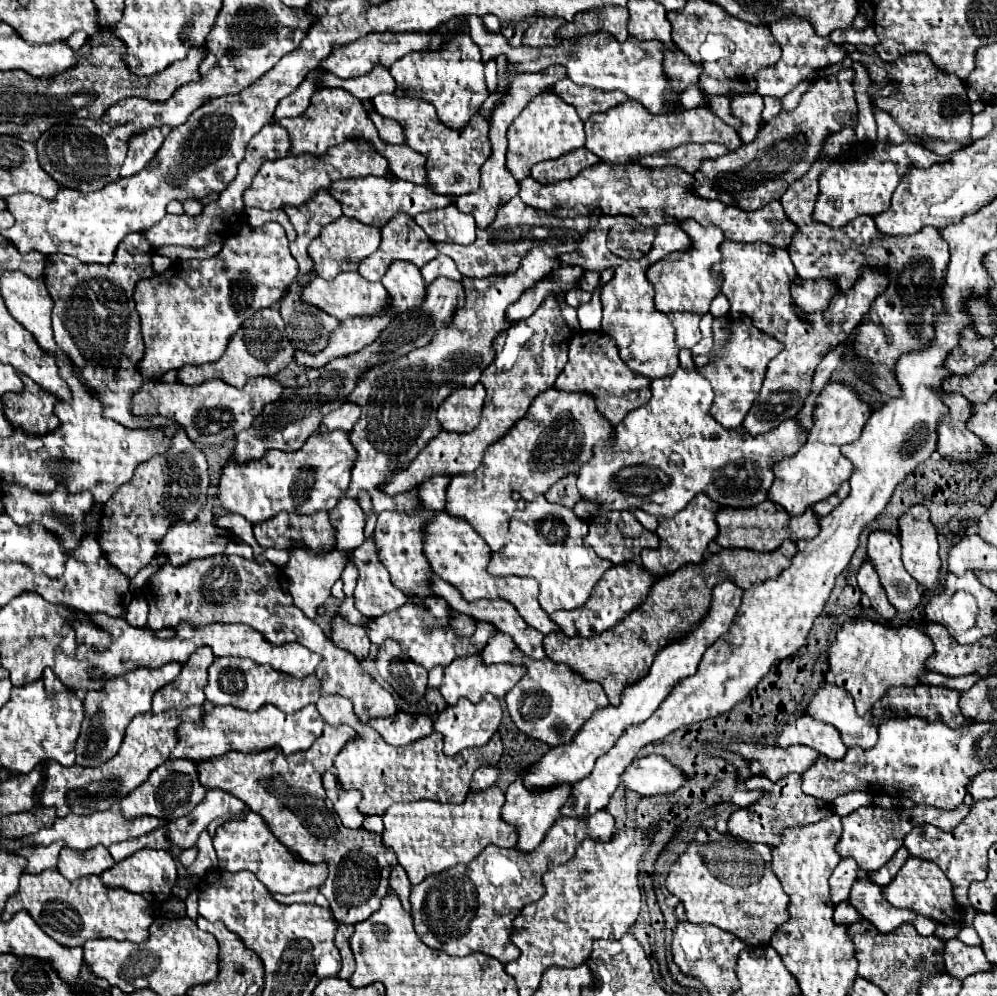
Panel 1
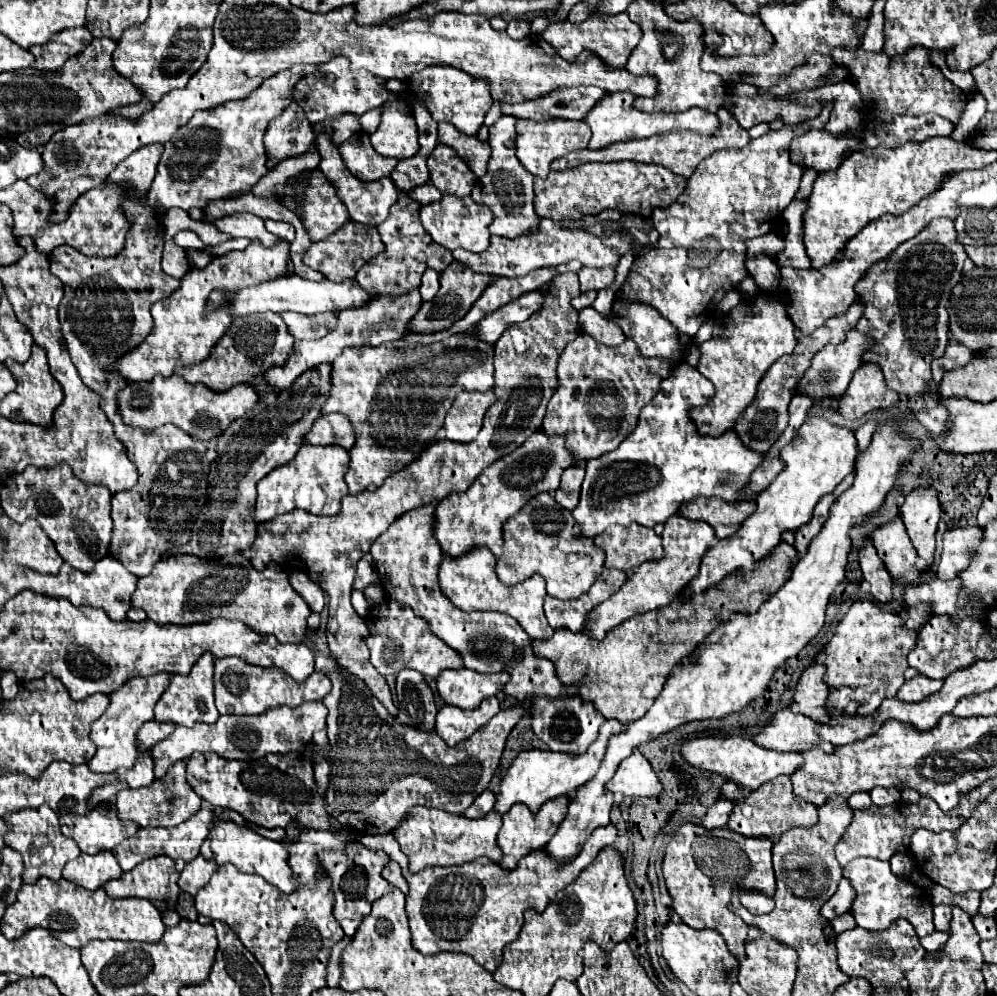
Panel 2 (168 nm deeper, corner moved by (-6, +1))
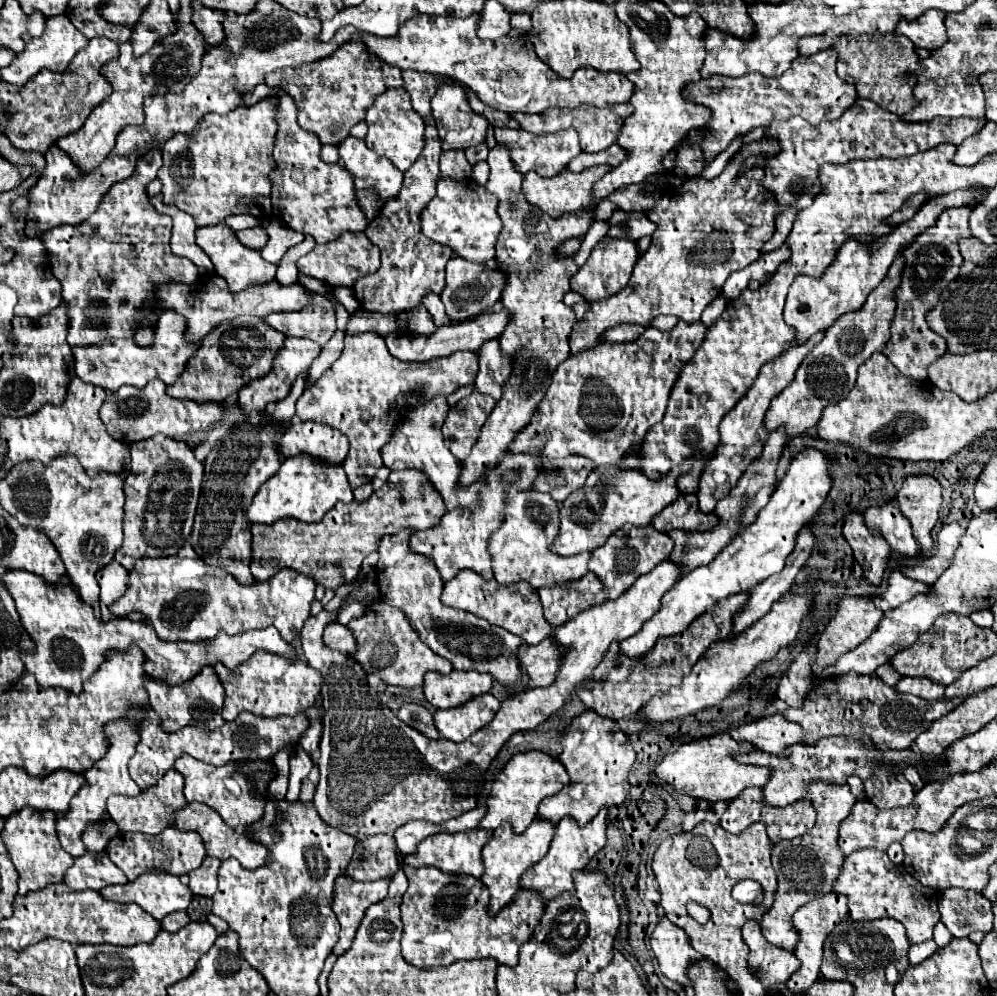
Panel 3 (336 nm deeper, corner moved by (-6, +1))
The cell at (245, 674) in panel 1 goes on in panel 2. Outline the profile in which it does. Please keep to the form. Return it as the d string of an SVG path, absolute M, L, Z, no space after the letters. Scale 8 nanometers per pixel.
M239 658L215 660L215 704L219 714L261 714L275 706L299 706L307 700L323 700L331 690L331 682L325 674L313 672L305 682L295 682L279 668L247 666Z

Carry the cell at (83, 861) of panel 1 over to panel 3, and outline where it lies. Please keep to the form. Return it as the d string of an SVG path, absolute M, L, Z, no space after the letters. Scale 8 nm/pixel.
M87 852L75 858L65 874L65 884L71 890L101 890L109 884L125 884L125 874L107 858L107 852Z

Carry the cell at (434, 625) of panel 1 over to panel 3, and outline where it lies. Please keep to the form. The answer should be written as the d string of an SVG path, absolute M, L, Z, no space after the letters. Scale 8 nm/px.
M375 602L375 606L377 610L367 608L361 618L349 622L349 628L353 630L359 646L355 658L359 664L363 664L367 674L377 674L385 684L413 688L421 686L425 674L431 670L441 674L449 674L453 670L451 662L439 658L427 644L419 640L419 634L415 634L415 628L407 622L403 610L395 610L385 602Z

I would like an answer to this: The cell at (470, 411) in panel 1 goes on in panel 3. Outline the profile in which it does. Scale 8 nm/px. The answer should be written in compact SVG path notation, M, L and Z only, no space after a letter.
M477 390L463 398L455 408L449 410L441 430L445 446L459 458L465 460L479 436L481 426L491 414L495 400L491 396L479 394Z

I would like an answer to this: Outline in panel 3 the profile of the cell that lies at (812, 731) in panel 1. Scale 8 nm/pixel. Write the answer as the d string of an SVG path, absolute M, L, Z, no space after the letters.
M771 714L759 720L753 720L745 726L731 730L735 740L745 740L755 744L763 752L779 752L791 744L803 744L803 728L795 722L785 720L783 714Z

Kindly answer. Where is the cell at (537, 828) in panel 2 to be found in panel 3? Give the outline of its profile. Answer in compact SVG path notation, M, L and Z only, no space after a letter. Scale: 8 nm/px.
M537 818L535 822L531 822L531 826L523 834L515 834L511 830L511 826L507 826L507 824L499 826L493 832L491 840L483 848L485 874L481 876L491 892L491 902L489 902L491 914L497 914L503 906L507 906L511 902L511 898L519 890L519 880L521 880L523 872L547 854L551 838L555 838L555 830L557 830L555 822L547 822L547 818Z

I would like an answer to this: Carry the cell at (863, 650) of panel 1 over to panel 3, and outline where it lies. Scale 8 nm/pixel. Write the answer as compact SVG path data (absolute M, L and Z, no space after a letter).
M861 596L843 598L839 602L839 610L837 610L835 618L827 624L825 632L819 638L819 644L817 644L819 652L817 652L817 658L813 662L813 672L821 674L827 666L833 666L843 654L847 654L849 650L859 646L863 640L867 640L877 630L881 618L883 618L883 612L879 608L875 608L875 604L869 598L861 598Z

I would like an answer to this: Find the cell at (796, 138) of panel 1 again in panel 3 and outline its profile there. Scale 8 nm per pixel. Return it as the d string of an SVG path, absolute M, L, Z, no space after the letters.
M761 138L757 142L749 142L737 154L731 156L729 164L717 178L707 180L703 176L697 176L697 178L689 178L687 182L683 182L679 186L673 186L657 202L657 206L647 212L647 218L657 224L657 230L651 236L649 250L637 260L629 284L621 292L613 294L611 298L603 298L599 302L589 304L585 318L575 322L575 326L573 326L571 352L595 346L597 338L607 328L621 324L621 322L649 326L649 322L659 314L673 314L683 322L699 322L701 312L707 308L707 304L711 304L721 294L723 282L731 276L731 272L743 270L751 262L755 262L759 258L761 246L775 232L775 216L777 216L779 202L761 182L763 166L753 166L747 172L743 172L741 168L749 156L771 158L779 150L780 144L776 139Z

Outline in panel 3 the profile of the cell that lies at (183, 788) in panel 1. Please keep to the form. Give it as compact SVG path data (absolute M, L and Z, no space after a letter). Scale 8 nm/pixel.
M169 770L155 786L141 790L141 794L129 796L111 796L107 800L107 812L117 822L121 832L145 832L145 834L159 834L167 826L175 822L175 812L187 804L183 798L183 776L177 770Z

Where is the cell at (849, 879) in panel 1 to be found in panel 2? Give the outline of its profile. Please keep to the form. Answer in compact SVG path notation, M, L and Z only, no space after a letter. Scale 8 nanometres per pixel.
M841 880L837 892L823 904L821 916L823 916L827 922L831 922L833 918L837 918L837 916L849 912L853 898L855 898L855 890L851 890L851 884L849 884L847 880Z

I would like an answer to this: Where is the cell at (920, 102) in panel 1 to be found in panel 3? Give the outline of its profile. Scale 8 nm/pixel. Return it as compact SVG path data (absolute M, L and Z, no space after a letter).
M885 34L885 36L857 36L855 40L849 40L849 36L843 40L841 46L834 49L838 54L836 72L839 78L847 80L849 84L854 84L859 90L861 98L869 98L873 102L877 102L881 108L893 112L893 114L907 114L907 110L915 108L915 74L919 74L919 62L921 58L915 54L913 44L905 38L905 36L897 36L897 34Z

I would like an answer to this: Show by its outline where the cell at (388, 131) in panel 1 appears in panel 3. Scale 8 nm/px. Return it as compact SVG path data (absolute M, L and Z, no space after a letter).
M391 88L385 94L377 96L375 104L367 110L365 122L369 124L365 142L371 150L375 150L379 156L389 158L401 172L405 172L415 164L415 160L423 152L425 124L423 124L423 118L413 110L405 88Z

